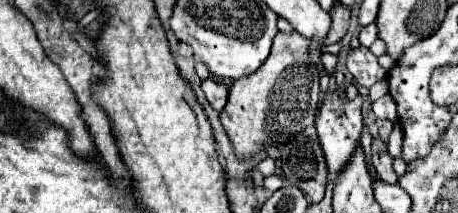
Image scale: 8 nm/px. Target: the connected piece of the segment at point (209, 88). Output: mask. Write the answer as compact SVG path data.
M206 79L202 81L202 91L206 95L206 99L210 101L212 109L216 111L222 111L226 101L228 101L228 87L224 83L216 83L212 79Z

